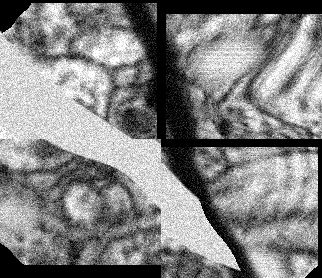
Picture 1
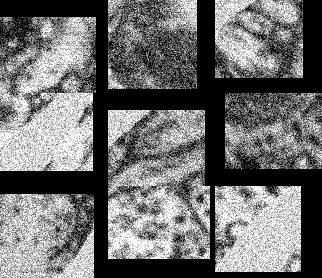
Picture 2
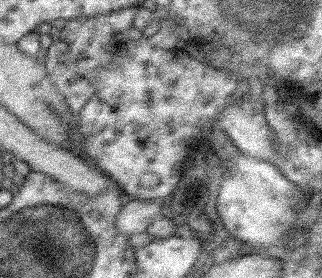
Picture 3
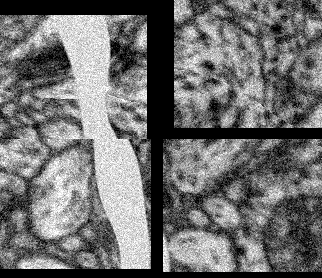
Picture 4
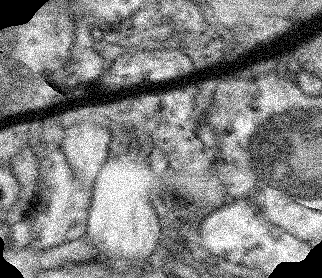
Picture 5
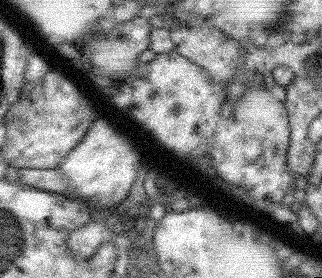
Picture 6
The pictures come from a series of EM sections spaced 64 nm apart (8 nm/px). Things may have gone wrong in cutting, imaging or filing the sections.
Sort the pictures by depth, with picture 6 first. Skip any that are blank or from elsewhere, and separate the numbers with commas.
6, 5, 4, 3, 2, 1

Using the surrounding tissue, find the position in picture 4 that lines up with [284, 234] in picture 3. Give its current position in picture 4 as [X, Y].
[16, 235]

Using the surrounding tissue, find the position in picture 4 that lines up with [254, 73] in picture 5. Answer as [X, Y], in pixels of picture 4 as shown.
[314, 158]

